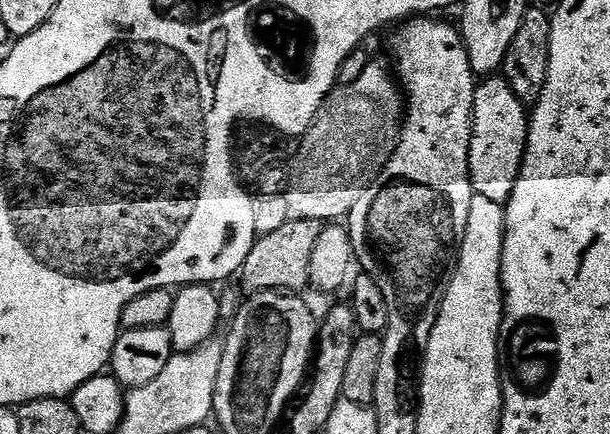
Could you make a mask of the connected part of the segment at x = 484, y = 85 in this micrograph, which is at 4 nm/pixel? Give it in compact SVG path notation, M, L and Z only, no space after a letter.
M503 76L483 78L476 86L472 108L472 138L468 156L468 174L472 180L472 192L482 199L494 199L504 205L514 191L514 183L520 178L522 159L528 142L529 110Z

